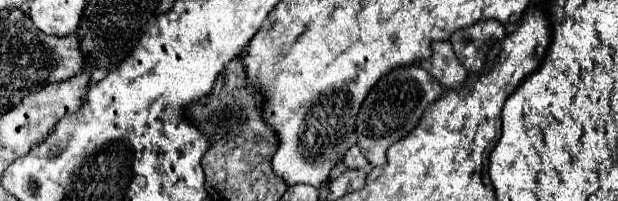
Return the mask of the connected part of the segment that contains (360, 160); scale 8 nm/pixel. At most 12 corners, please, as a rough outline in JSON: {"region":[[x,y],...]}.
{"region":[[360,146],[350,148],[344,154],[346,168],[362,168],[372,172]]}

